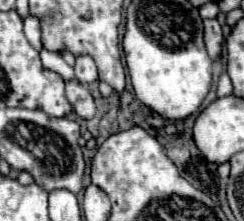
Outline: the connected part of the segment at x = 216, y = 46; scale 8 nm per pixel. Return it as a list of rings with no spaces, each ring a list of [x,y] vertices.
[[[205,20],[203,24],[205,24],[205,46],[207,46],[207,52],[209,52],[211,60],[217,60],[221,56],[223,42],[225,42],[221,24],[217,20]]]

